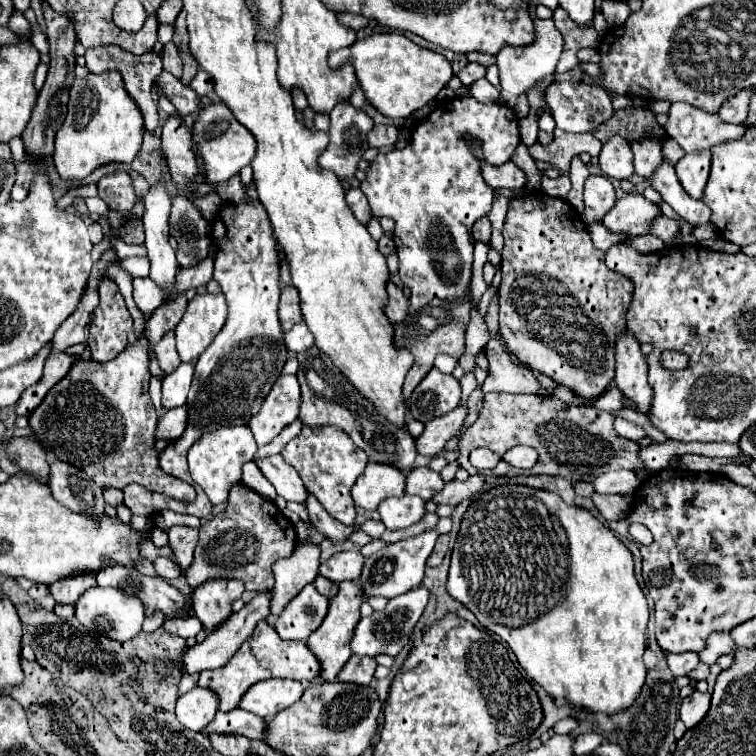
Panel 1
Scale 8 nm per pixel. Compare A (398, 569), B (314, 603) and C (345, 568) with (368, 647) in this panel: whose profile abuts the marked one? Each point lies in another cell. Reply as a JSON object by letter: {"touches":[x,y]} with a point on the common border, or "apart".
{"A":{"touches":[404,593]},"B":"apart","C":"apart"}

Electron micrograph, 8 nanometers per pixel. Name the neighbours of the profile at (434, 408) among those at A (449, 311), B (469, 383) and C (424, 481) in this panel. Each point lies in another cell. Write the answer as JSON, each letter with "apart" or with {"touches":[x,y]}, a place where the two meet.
{"A":{"touches":[418,383]},"B":{"touches":[460,392]},"C":"apart"}

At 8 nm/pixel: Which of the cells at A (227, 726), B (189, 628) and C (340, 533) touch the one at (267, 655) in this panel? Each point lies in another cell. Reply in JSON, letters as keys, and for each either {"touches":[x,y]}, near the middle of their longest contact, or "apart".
{"A":{"touches":[228,711]},"B":"apart","C":"apart"}

